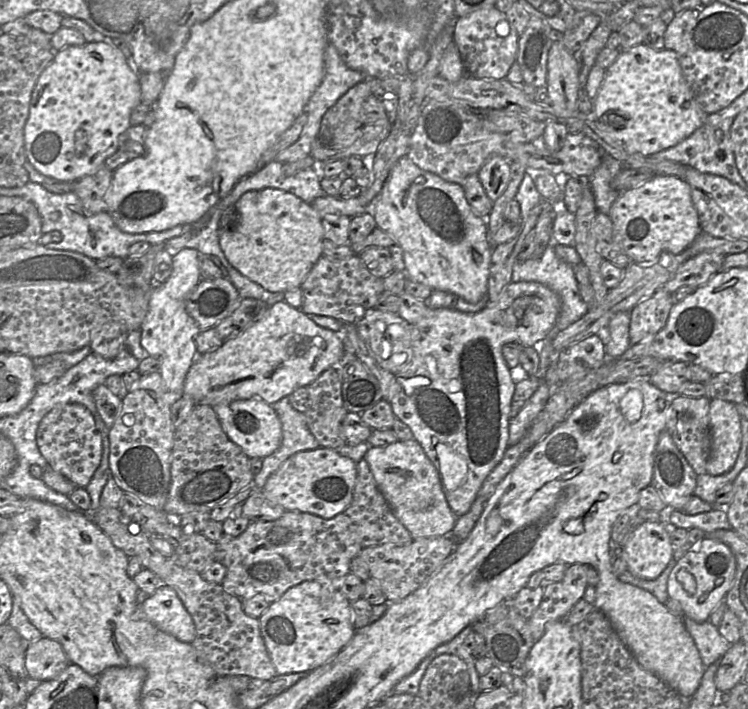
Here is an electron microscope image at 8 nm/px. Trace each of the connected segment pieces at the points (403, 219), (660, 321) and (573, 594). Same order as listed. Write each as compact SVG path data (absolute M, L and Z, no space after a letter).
M406 155L391 169L380 194L375 197L371 211L376 226L389 234L402 248L404 272L408 279L427 285L432 290L450 292L471 304L487 296L493 247L488 238L485 219L473 211L460 184L445 181L434 173L420 169Z
M660 287L651 296L634 306L629 313L631 345L658 333L666 325L673 304L673 295L664 287Z
M589 565L567 566L563 579L555 583L545 583L542 600L533 615L528 619L532 637L539 640L548 622L566 620L574 605L583 598Z

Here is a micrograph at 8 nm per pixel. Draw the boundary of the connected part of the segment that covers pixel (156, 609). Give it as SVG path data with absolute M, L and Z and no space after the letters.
M161 584L139 605L141 616L161 631L184 643L192 643L195 624L173 588Z

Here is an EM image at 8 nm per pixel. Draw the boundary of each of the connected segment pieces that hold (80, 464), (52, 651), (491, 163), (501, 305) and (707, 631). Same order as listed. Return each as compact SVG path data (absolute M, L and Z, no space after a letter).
M80 404L58 405L40 422L36 441L47 466L65 476L77 488L87 486L100 464L103 451L95 414Z
M42 637L27 645L24 664L29 678L43 682L56 678L70 661L59 642Z
M497 155L489 158L478 171L481 184L492 202L506 190L510 181L510 171L510 161Z
M510 282L501 290L497 301L487 305L476 313L465 313L453 308L428 308L425 315L414 325L411 325L412 361L403 371L395 374L397 391L391 401L395 416L405 423L413 432L416 440L425 454L436 467L442 482L447 502L456 516L466 514L490 472L500 463L509 444L509 423L512 397L515 390L514 369L507 365L502 348L508 343L518 343L525 346L539 346L547 338L560 313L561 301L559 296L549 287L538 282Z
M685 616L683 623L699 651L704 671L705 667L720 661L732 645L709 621L698 623Z

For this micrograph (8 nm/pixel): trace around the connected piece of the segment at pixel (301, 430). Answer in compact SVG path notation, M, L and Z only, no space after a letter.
M283 397L271 406L282 424L282 442L275 452L263 458L261 469L252 483L257 489L262 489L268 478L291 455L320 447L307 425L305 413L294 409L288 397Z

